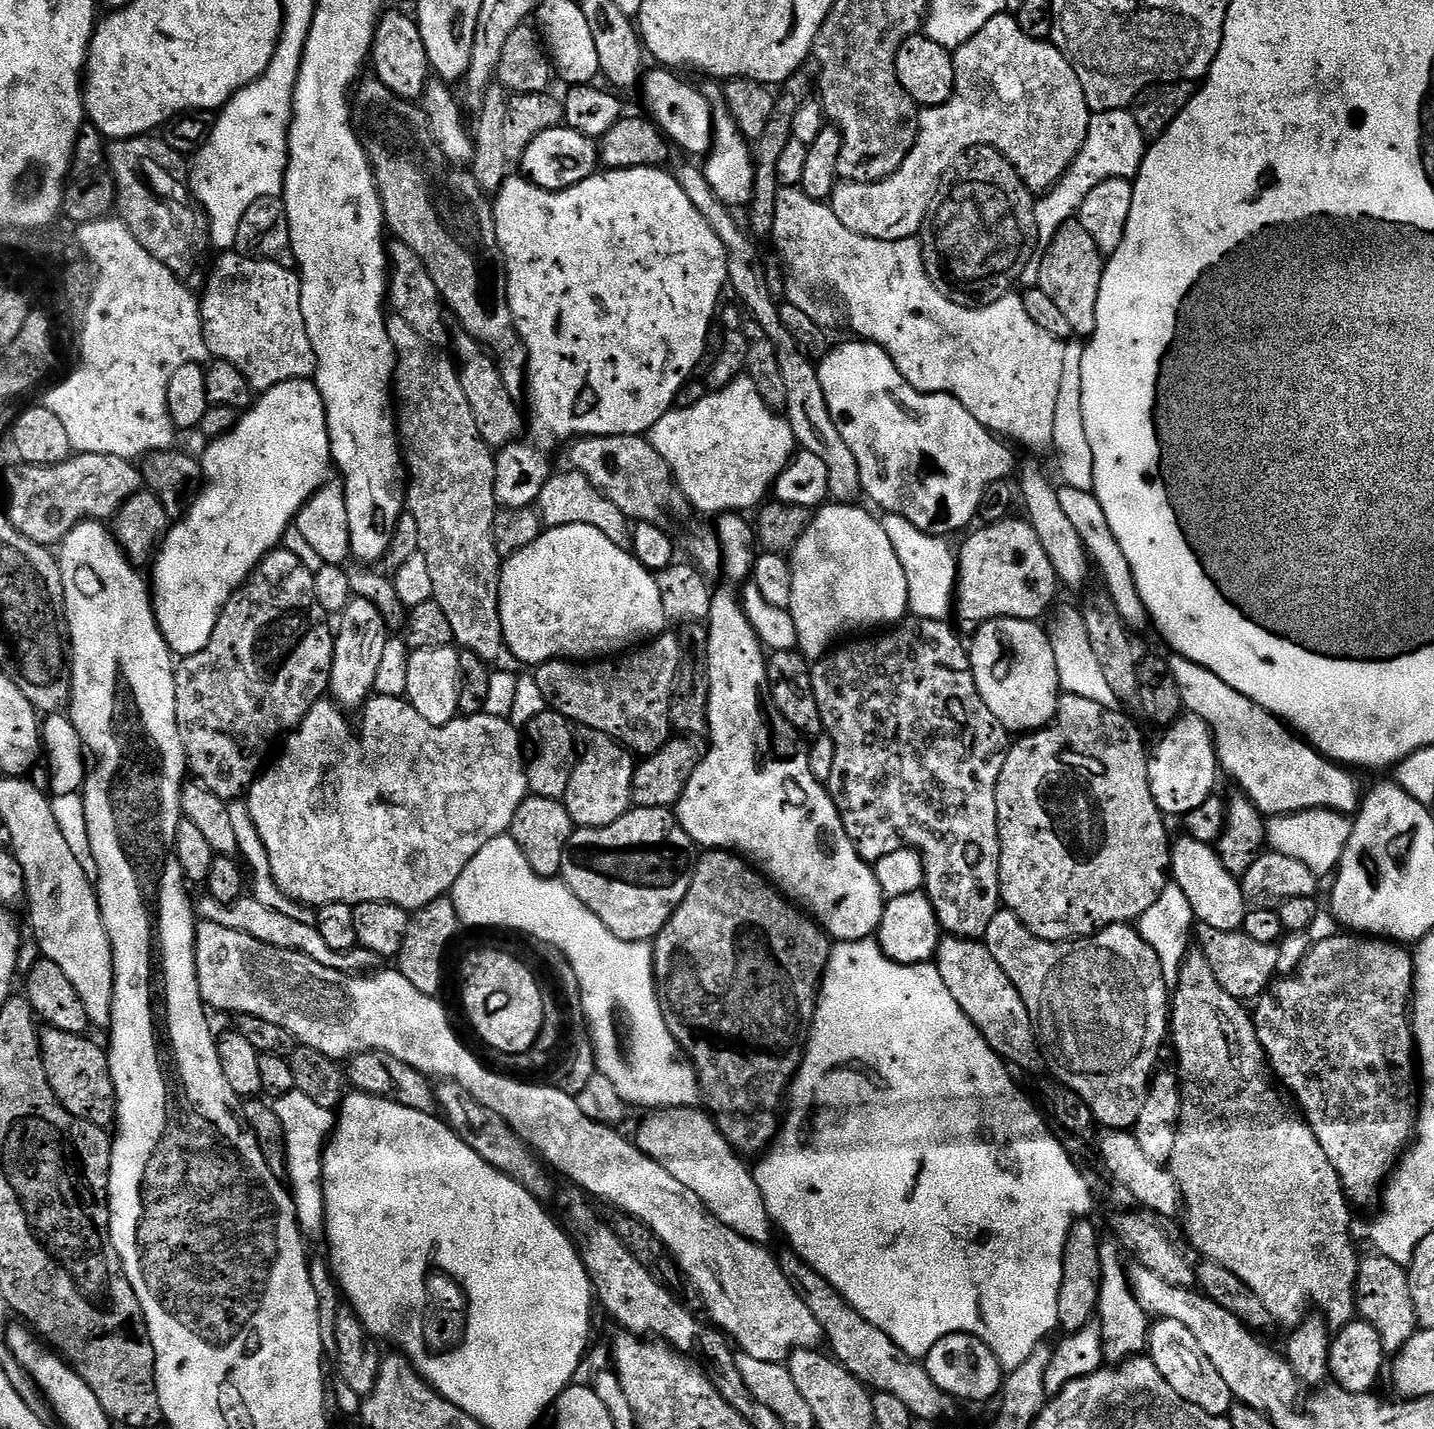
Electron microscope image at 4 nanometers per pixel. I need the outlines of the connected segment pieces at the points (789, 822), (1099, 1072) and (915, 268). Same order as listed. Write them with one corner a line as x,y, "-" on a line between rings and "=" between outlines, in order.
717,591
712,597
710,614
706,621
708,627
708,668
706,667
706,679
708,681
708,731
707,735
712,736
712,749
703,753
702,759
696,765
694,774
682,794
682,798
674,806
674,815
680,821
680,825
686,830
686,834
691,838
692,843
703,846
708,850
731,850
741,857
747,858
753,865
762,869
763,875
787,899
798,902
799,907
807,915
811,916
833,941
843,942
845,940
867,940
877,935
886,897
882,886
876,877
876,869
869,861
864,860
850,842
850,834
846,834
846,826
840,817
841,811
832,801
832,796
828,793
827,787
823,783
816,781
817,773
811,766
809,749
804,746
801,733
782,718
782,714
772,704
772,694
768,691
768,662
766,659
766,649
756,637
756,631
750,626
750,622
744,613
744,605
741,597
732,592
=
1001,910
994,914
994,919
990,922
990,930
986,930
983,943
987,944
990,954
1006,970
1010,982
1022,994
1022,1002
1026,1002
1026,1010
1030,1014
1030,1022
1036,1031
1036,1040
1040,1044
1040,1050
1044,1053
1044,1063
1047,1071
1052,1071
1057,1081
1069,1092
1078,1094
1086,1106
1094,1114
1097,1125
1106,1128
1118,1128
1128,1130
1133,1127
1142,1114
1142,1106
1148,1097
1148,1086
1152,1083
1152,1077
1157,1071
1156,1059
1160,1056
1160,1046
1170,1032
1170,985
1164,980
1162,966
1158,962
1158,954
1141,938
1139,931
1135,927
1126,924
1111,924
1109,928
1104,928
1094,936
1085,936
1082,940
1063,940
1062,942
1050,942
1040,940
1032,933
1024,923
1007,910
=
799,186
780,189
778,206
774,206
774,230
770,240
771,243
776,243
777,254
784,259
784,264
788,267
787,303
798,306
798,310
806,310
806,314
810,314
810,318
827,322
832,316
832,304
828,301
828,296
837,296
840,299
841,306
844,307
845,314
848,315
849,326
860,335
857,337
861,341
877,344
879,348
886,350
886,354
890,354
894,366
898,366
902,378
906,378
906,382
910,382
910,386
914,386
914,390
919,392
941,392
947,396
954,397
958,402
962,402
962,406
966,406
966,410
970,410
970,414
974,414
974,418
978,418
978,422
982,422
982,426
986,426
989,432
1003,438
1005,441
1013,442
1012,440
1017,440
1022,447
1029,448
1032,452
1040,452
1043,448
1046,448
1046,450
1052,448
1054,410
1058,410
1058,390
1062,388
1062,366
1064,365
1066,344
1065,341
1057,340
1055,336
1046,334
1046,330
1040,329
1031,320
1030,314
1026,314
1023,295
1009,294
1003,296
998,298
998,302
994,302
985,308
958,306
954,302
950,302
950,298
946,298
941,294
934,286
932,279
928,277
926,248
925,245
923,248
919,244
919,239
875,240
874,238
866,238
862,234
854,234
854,230
846,230
846,226
842,226
842,222
838,222
834,210
827,203
812,200
806,195
804,189

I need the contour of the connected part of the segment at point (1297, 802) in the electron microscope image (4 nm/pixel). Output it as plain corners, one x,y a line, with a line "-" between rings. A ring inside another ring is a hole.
1172,654
1167,657
1174,682
1180,687
1180,697
1184,708
1191,715
1202,718
1212,731
1212,741
1216,743
1216,758
1221,769
1224,768
1240,783
1239,791
1247,796
1265,817
1288,816
1291,812
1305,812
1315,808
1329,808
1332,812
1352,814
1360,807
1362,788
1351,776
1347,767
1341,766
1320,755
1311,744
1305,742
1295,731
1289,730
1280,717
1272,715
1262,706
1258,706
1246,694
1226,686
1218,674
1206,670
1198,662
1188,660
1182,655

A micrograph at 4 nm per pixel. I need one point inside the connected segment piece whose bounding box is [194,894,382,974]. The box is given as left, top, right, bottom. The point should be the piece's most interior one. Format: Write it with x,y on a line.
248,916

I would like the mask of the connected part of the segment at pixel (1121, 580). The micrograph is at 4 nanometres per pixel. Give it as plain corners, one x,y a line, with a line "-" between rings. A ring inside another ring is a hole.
1064,486
1058,491
1058,502
1062,502
1062,510
1066,518
1070,518
1074,530
1078,530
1078,534
1084,540
1091,563
1095,571
1096,568
1100,571
1105,584
1103,587
1114,602
1114,606
1118,606
1118,614
1122,622
1133,633
1139,634
1144,627
1149,627
1150,617
1138,594
1134,570
1130,570
1130,562
1126,562
1126,554
1122,554
1122,546
1118,546
1118,538
1114,538
1114,530
1110,530
1110,522
1106,522
1106,510
1102,510
1095,491
1087,492

